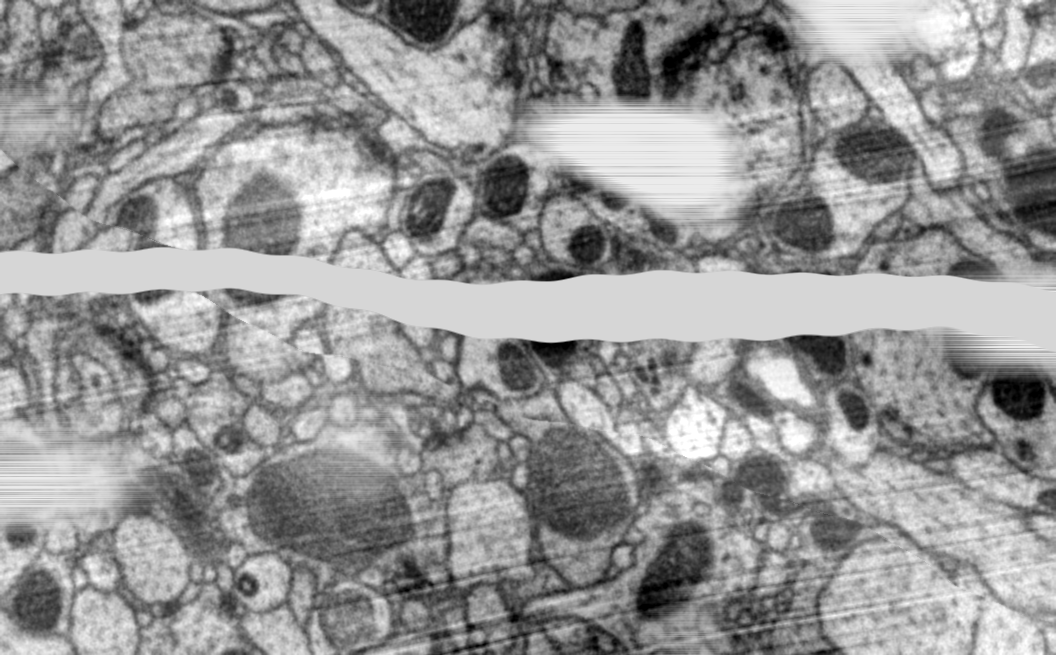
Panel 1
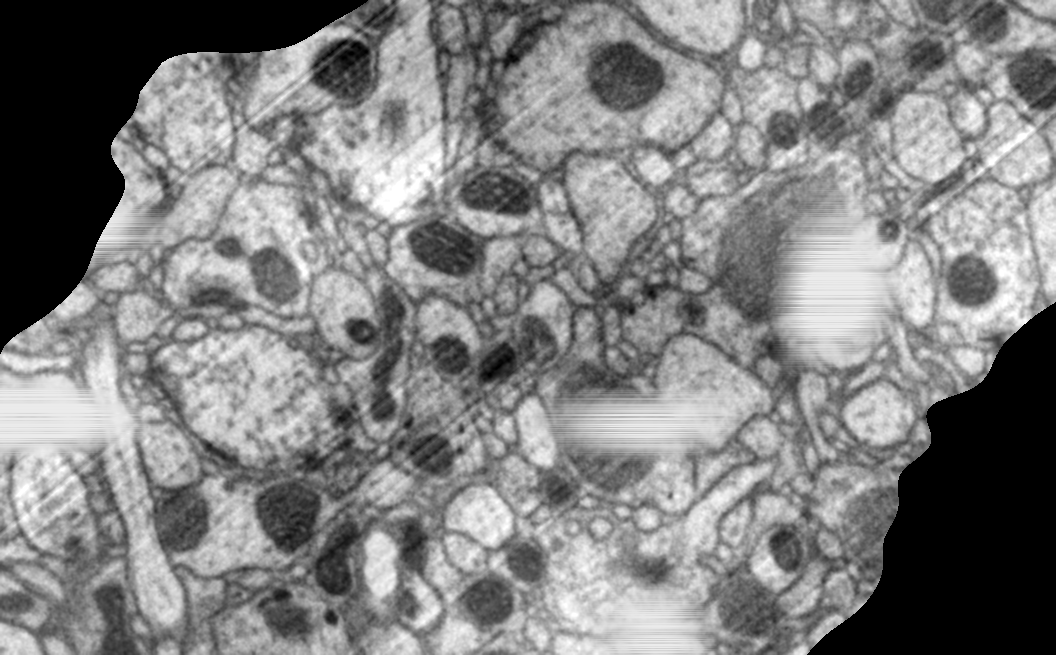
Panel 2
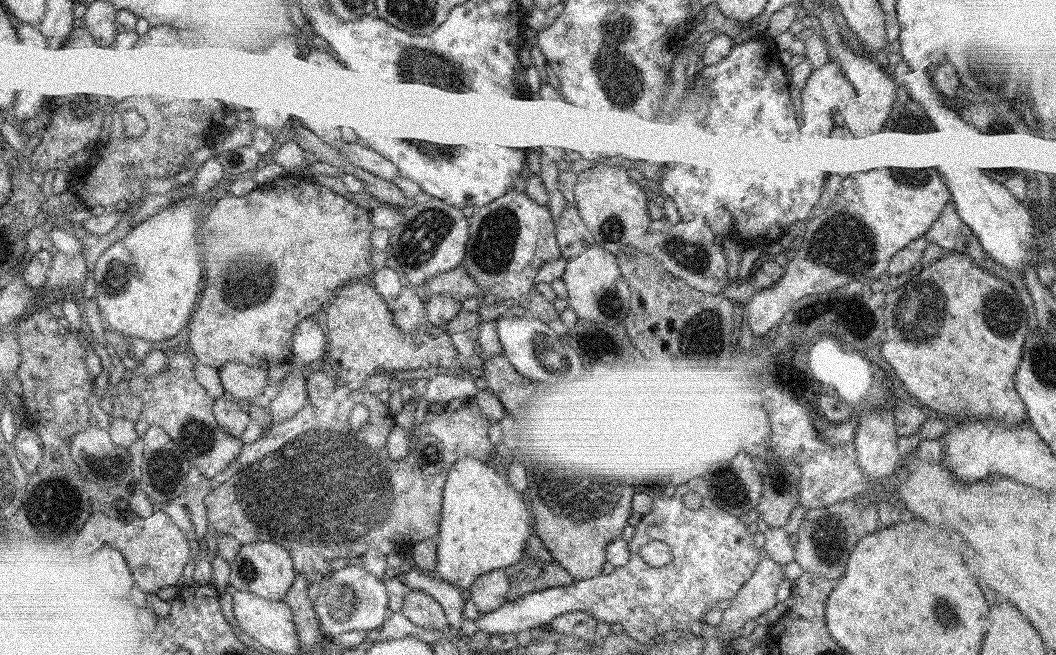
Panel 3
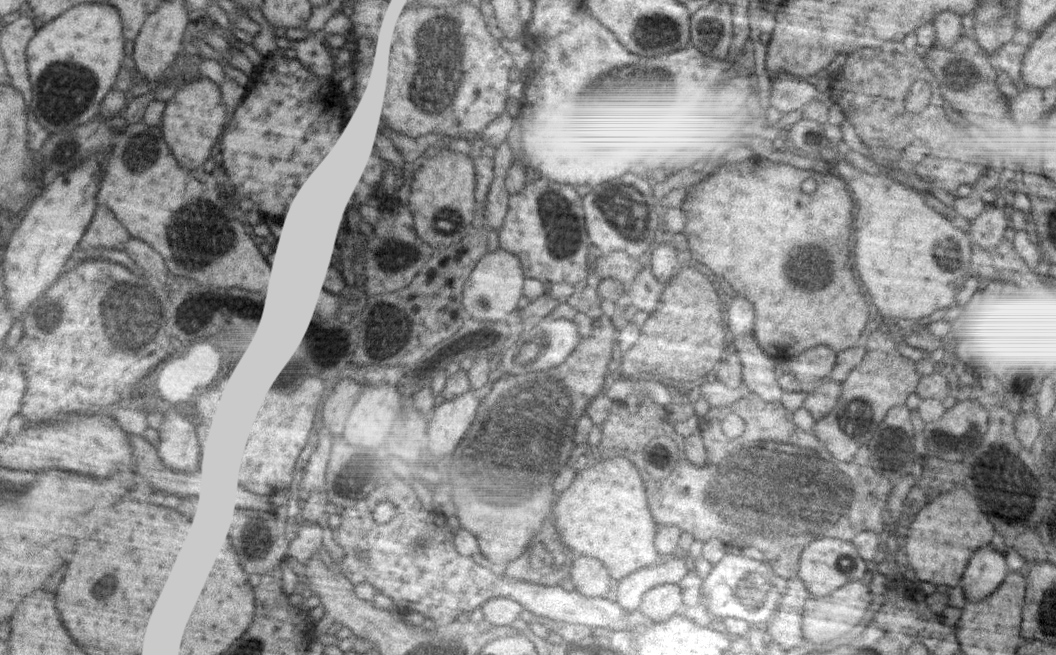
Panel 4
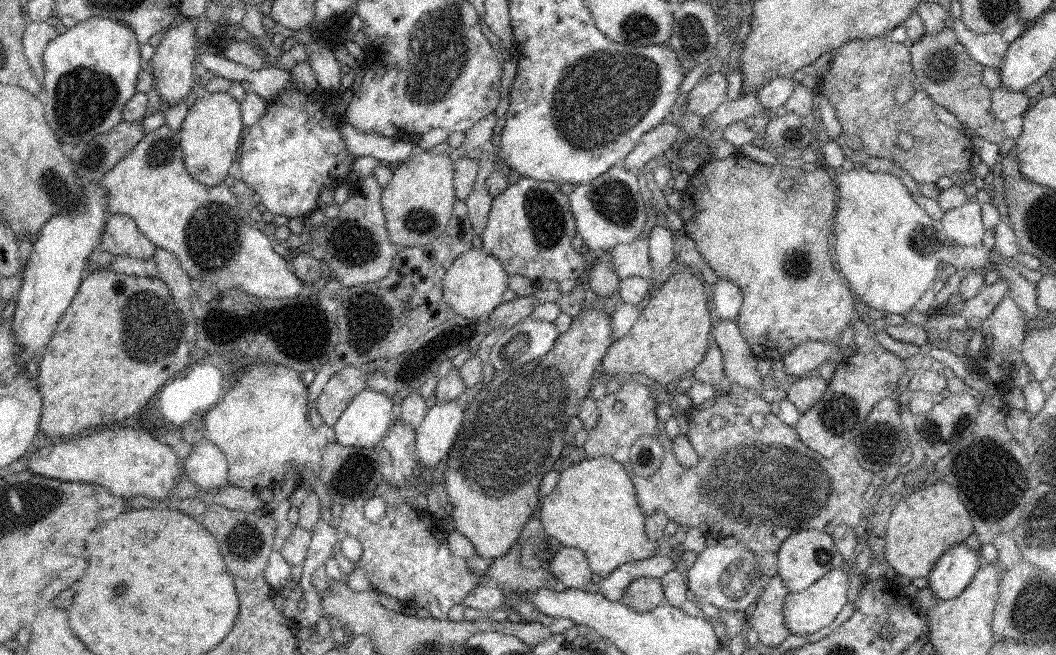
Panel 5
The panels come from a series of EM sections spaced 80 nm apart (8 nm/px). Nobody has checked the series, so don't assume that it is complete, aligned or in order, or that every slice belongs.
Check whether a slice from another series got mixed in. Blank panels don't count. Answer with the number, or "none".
none

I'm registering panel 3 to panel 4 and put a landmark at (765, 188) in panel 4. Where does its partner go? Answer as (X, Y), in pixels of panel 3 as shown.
(287, 209)

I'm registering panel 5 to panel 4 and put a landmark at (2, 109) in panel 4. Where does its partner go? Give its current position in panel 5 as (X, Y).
(21, 115)

